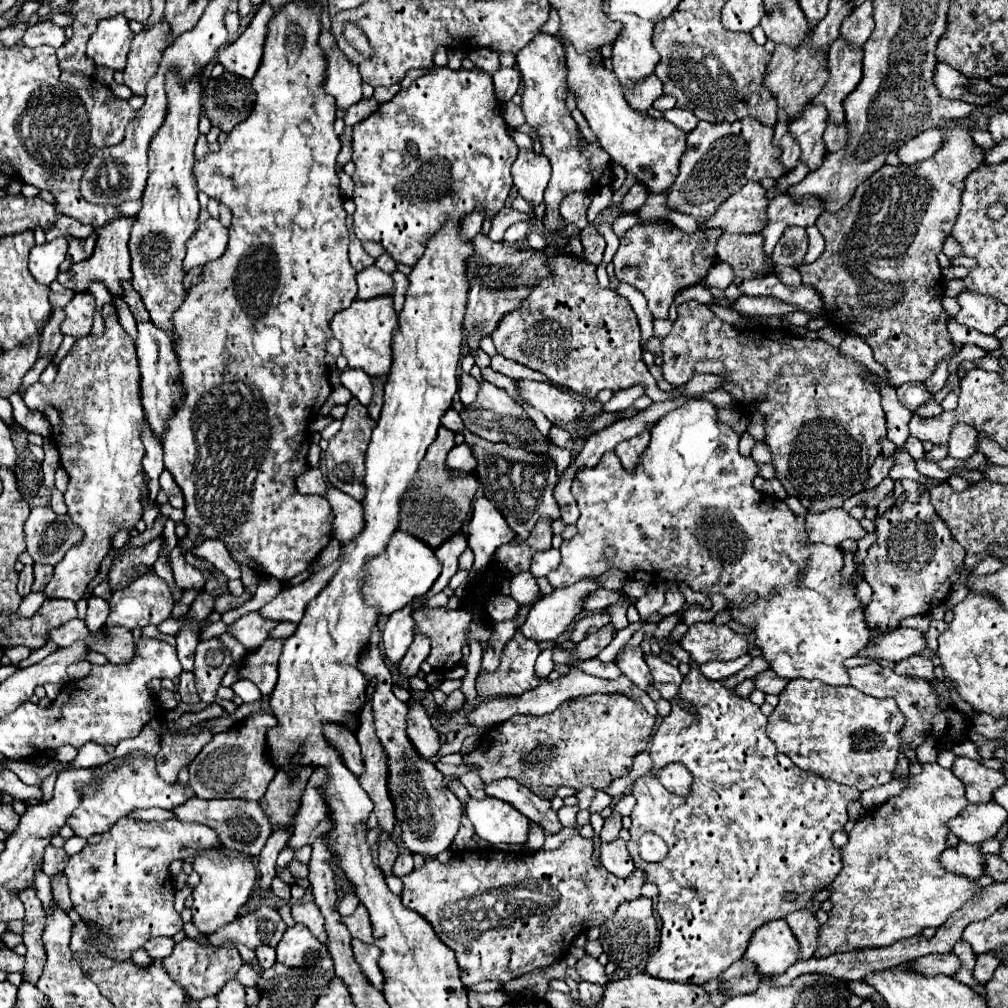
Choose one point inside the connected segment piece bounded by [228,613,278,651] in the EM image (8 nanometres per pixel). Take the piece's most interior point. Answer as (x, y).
(252, 630)

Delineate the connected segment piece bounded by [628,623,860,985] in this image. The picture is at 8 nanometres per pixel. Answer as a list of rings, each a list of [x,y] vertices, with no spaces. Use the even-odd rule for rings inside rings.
[[[696,623],[688,629],[688,633],[682,637],[680,641],[682,649],[686,649],[692,657],[692,671],[688,677],[684,677],[682,681],[682,687],[680,687],[680,697],[682,699],[688,699],[690,703],[694,703],[696,711],[698,711],[698,717],[684,711],[678,703],[672,703],[672,713],[662,719],[658,731],[654,733],[654,739],[652,739],[652,745],[650,745],[650,757],[654,759],[654,771],[666,767],[668,763],[682,763],[686,765],[686,769],[690,769],[692,777],[694,777],[694,783],[692,783],[692,791],[688,797],[678,797],[678,795],[672,795],[670,791],[666,791],[658,779],[648,773],[644,777],[640,777],[634,785],[632,785],[632,795],[636,797],[636,807],[632,811],[632,827],[630,827],[630,841],[628,841],[628,851],[632,859],[634,859],[634,865],[638,869],[644,869],[648,873],[648,881],[650,883],[656,883],[658,885],[658,915],[662,919],[662,929],[660,929],[660,947],[658,951],[648,959],[646,963],[646,969],[644,973],[650,975],[650,977],[660,977],[660,979],[666,979],[666,981],[680,981],[680,983],[692,983],[692,985],[704,985],[706,981],[710,981],[712,977],[718,977],[724,969],[728,969],[734,961],[742,959],[746,947],[748,947],[748,937],[752,937],[752,933],[772,921],[772,919],[784,919],[788,913],[792,911],[798,911],[798,909],[804,909],[808,901],[814,899],[814,895],[824,889],[828,883],[834,881],[834,877],[840,873],[842,869],[842,863],[840,863],[840,851],[832,845],[832,833],[834,831],[840,831],[846,821],[848,821],[848,813],[846,813],[846,807],[850,801],[856,801],[860,797],[860,791],[858,789],[852,789],[848,785],[836,785],[832,781],[824,781],[822,777],[816,777],[814,773],[804,773],[802,769],[798,769],[786,755],[778,753],[778,749],[774,747],[774,741],[766,735],[766,717],[760,713],[760,707],[754,705],[750,699],[740,699],[736,697],[736,693],[732,689],[726,689],[720,681],[710,681],[706,679],[696,665],[700,663],[706,663],[706,661],[730,661],[730,659],[736,659],[744,653],[748,653],[748,643],[746,643],[746,637],[744,635],[738,635],[734,633],[730,627],[716,627],[714,623]],[[642,833],[656,833],[660,835],[666,845],[668,845],[668,855],[666,859],[662,859],[660,863],[646,863],[644,859],[640,859],[640,853],[638,853],[638,839]],[[788,891],[796,891],[798,893],[798,899],[794,903],[786,903],[782,897],[784,893]]]

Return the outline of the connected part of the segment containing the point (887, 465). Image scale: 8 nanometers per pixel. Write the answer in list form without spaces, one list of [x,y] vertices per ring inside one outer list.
[[[894,453],[892,455],[878,455],[876,459],[874,459],[874,463],[872,463],[872,467],[870,467],[870,475],[868,475],[868,479],[864,481],[864,491],[866,489],[876,489],[880,483],[882,483],[882,479],[886,479],[888,477],[888,471],[894,467]]]

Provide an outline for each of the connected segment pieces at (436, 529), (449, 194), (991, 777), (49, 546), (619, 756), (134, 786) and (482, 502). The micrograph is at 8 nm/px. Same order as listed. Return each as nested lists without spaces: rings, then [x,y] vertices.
[[[440,427],[440,433],[436,441],[428,447],[428,453],[416,473],[412,487],[408,489],[408,493],[404,493],[400,503],[398,529],[412,533],[430,549],[438,549],[446,539],[462,531],[462,525],[472,509],[472,501],[478,491],[478,479],[474,471],[472,473],[450,471],[450,467],[446,465],[446,455],[454,445],[456,445],[454,431]]]
[[[436,67],[432,73],[422,75],[410,89],[400,91],[392,101],[380,105],[372,117],[354,127],[352,149],[352,161],[356,165],[352,177],[352,199],[356,203],[354,233],[362,243],[382,243],[396,263],[410,267],[422,257],[428,239],[444,221],[462,221],[480,205],[486,209],[486,217],[492,219],[504,207],[512,187],[510,167],[518,155],[518,147],[506,131],[492,77],[480,67],[458,71]]]
[[[956,757],[954,775],[966,787],[966,799],[970,803],[988,803],[992,801],[992,793],[1006,783],[1006,777],[1000,771],[986,769],[978,761]]]
[[[34,507],[24,523],[26,551],[34,563],[56,565],[66,551],[80,541],[80,529],[68,521],[68,515],[56,515],[50,507]]]
[[[586,695],[586,697],[576,697],[576,699],[568,699],[568,701],[564,701],[554,713],[550,713],[550,715],[542,715],[542,717],[512,717],[512,719],[508,719],[508,721],[504,721],[502,725],[494,725],[492,729],[488,729],[488,733],[486,735],[482,735],[482,739],[480,739],[480,743],[478,743],[478,747],[470,753],[470,755],[464,755],[464,765],[468,765],[468,767],[478,767],[478,775],[480,775],[480,779],[482,779],[482,783],[484,785],[488,785],[488,783],[492,783],[492,781],[498,781],[498,779],[506,779],[506,777],[512,777],[512,779],[516,779],[520,785],[524,785],[524,787],[528,787],[532,793],[536,793],[538,797],[542,797],[542,799],[552,799],[552,797],[556,797],[556,789],[558,787],[574,787],[574,789],[582,789],[582,787],[594,787],[594,789],[598,789],[598,791],[604,791],[614,779],[618,779],[618,777],[622,777],[622,775],[628,775],[628,771],[632,769],[632,763],[634,763],[634,757],[640,753],[640,751],[644,751],[646,747],[648,747],[648,739],[650,739],[650,733],[652,733],[652,729],[654,729],[654,723],[656,723],[656,719],[652,717],[652,715],[648,715],[648,711],[640,705],[640,703],[636,703],[636,701],[632,701],[630,697],[624,697],[624,695]]]
[[[132,751],[126,757],[130,761],[118,765],[108,775],[104,775],[100,785],[82,785],[82,789],[78,789],[82,801],[66,821],[66,825],[72,827],[72,831],[78,837],[88,839],[94,833],[108,831],[118,819],[128,815],[132,809],[140,809],[140,807],[174,809],[184,801],[188,801],[190,797],[194,797],[194,791],[188,785],[182,785],[178,781],[166,783],[156,771],[156,759],[146,755],[144,751]]]
[[[480,497],[474,501],[472,519],[468,523],[468,547],[474,551],[474,565],[470,569],[468,578],[455,590],[455,595],[463,599],[468,585],[482,577],[488,569],[492,555],[504,543],[510,543],[516,533],[508,527],[502,513],[486,499]]]

